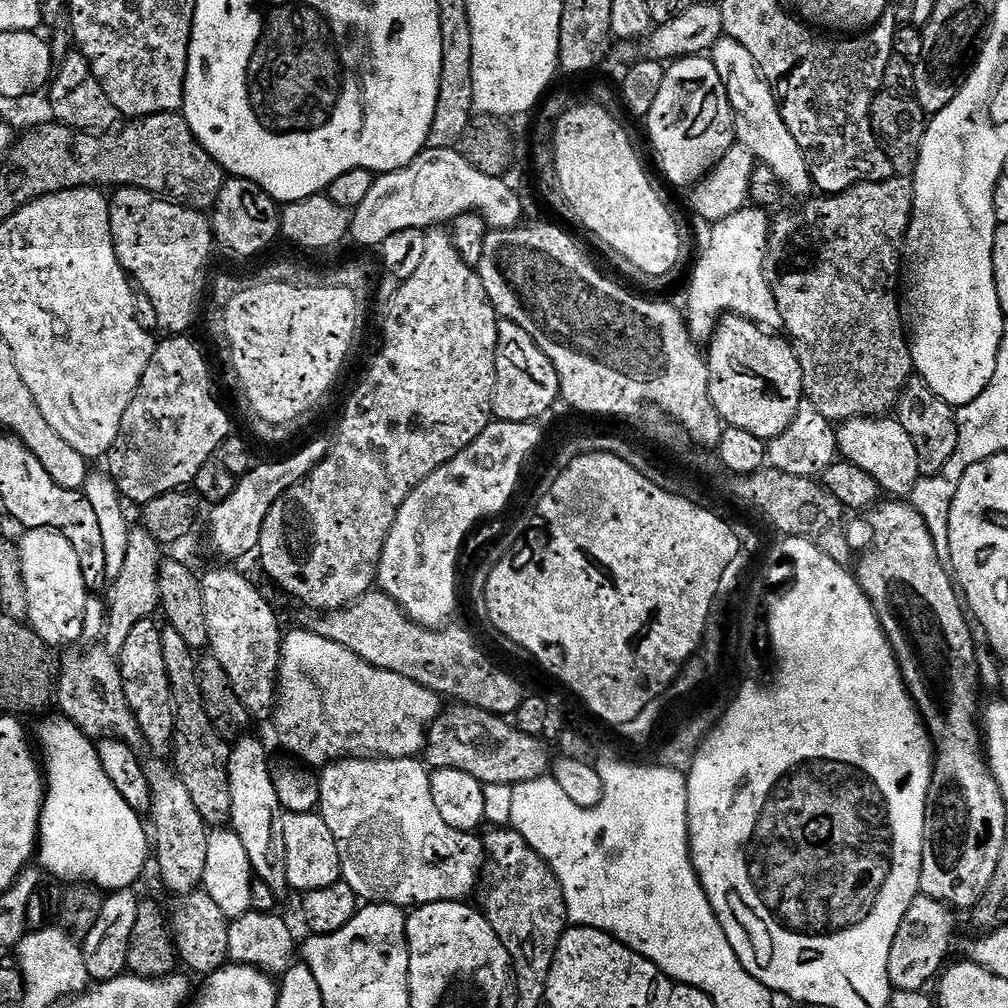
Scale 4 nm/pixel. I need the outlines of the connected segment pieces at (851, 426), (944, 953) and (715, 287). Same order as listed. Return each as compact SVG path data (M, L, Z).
M883 416L843 421L836 430L836 446L839 455L870 474L881 491L894 498L911 497L914 483L921 477L920 459L899 419Z
M918 894L914 902L910 902L910 910L906 910L902 926L898 926L898 934L894 934L894 946L890 946L888 977L895 991L922 992L931 980L933 983L937 979L938 969L949 959L948 947L956 924L952 916L955 916L953 909L929 896Z
M745 206L730 214L730 218L715 221L711 228L708 245L688 284L686 319L692 339L697 342L707 341L718 318L725 314L744 316L765 330L783 329L782 314L764 271L770 231L769 213L763 208Z

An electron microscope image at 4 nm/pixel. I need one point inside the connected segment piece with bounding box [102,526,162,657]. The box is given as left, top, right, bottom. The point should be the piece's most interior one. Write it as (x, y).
(135, 597)

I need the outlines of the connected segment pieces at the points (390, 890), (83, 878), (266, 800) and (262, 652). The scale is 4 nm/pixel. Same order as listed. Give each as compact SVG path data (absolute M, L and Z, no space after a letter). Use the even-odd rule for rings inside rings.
M341 758L323 765L318 772L320 784L320 801L318 815L330 826L330 834L334 834L334 842L338 842L338 858L340 859L340 874L343 883L349 884L356 891L361 901L374 904L398 904L401 906L419 906L433 904L443 900L457 902L468 898L476 888L476 879L480 876L480 867L486 864L486 853L483 839L471 832L457 832L446 826L442 814L438 814L438 806L434 806L434 796L430 794L430 772L419 759L390 760L387 758Z
M55 714L49 720L44 720L37 726L36 732L34 728L34 740L38 745L38 756L42 761L42 771L46 781L46 791L44 793L44 805L40 811L40 834L38 837L38 860L40 856L39 867L45 873L49 872L60 882L90 882L90 884L99 889L104 894L111 892L131 889L136 879L144 872L144 867L150 864L150 836L146 831L146 824L142 821L141 813L135 812L134 809L126 802L126 798L122 798L122 794L118 794L118 790L114 790L114 782L110 782L110 778L106 778L106 770L102 770L102 762L98 758L98 750L94 743L93 737L87 736L78 726L74 726L74 722L70 722L63 714Z
M244 734L228 754L228 792L230 804L229 825L238 834L253 875L265 882L278 900L289 895L286 878L286 844L283 841L281 818L283 816L275 790L273 773L268 770L268 752L256 736Z
M235 567L216 568L213 572L200 576L202 586L202 602L206 602L206 626L208 627L208 643L211 655L222 662L222 670L226 670L226 678L234 690L234 694L246 706L249 717L269 715L278 695L278 667L280 664L280 641L282 631L276 621L276 612L268 608L268 600L243 576L235 572Z

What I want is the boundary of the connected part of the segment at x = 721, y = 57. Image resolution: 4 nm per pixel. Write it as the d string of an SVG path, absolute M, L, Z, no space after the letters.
M721 38L712 48L710 59L724 80L724 89L728 91L728 101L732 107L732 123L736 129L736 140L750 150L759 163L770 166L774 174L778 174L778 182L784 185L789 197L804 198L813 191L812 176L808 173L806 158L794 142L794 134L786 126L780 113L780 102L771 84L764 78L763 71L744 46L736 40Z

